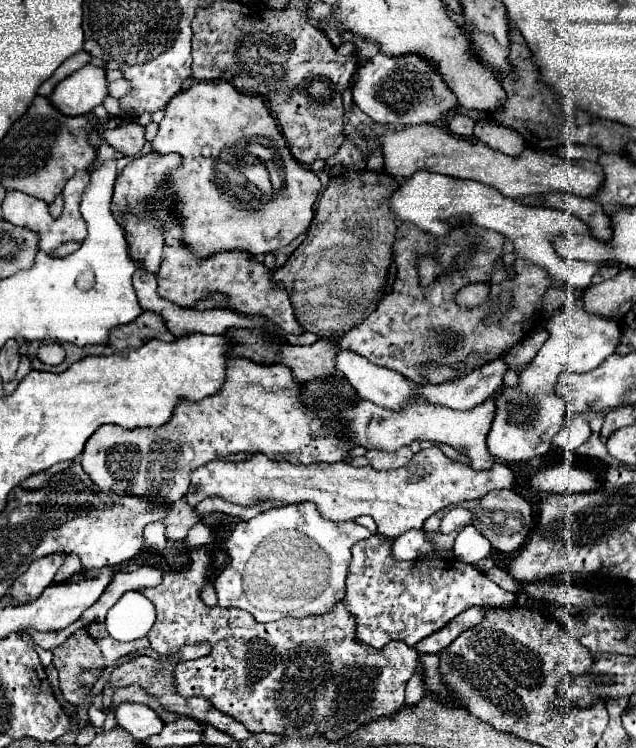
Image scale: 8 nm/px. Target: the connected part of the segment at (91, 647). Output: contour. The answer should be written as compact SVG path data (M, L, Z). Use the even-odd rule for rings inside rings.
M81 628L77 630L73 636L69 636L61 646L53 648L53 666L57 668L59 672L59 686L61 686L61 694L63 698L75 706L75 718L73 718L73 728L77 730L83 730L87 726L87 712L91 708L91 690L93 688L85 688L85 684L81 684L81 672L93 672L93 678L99 680L103 674L105 674L105 666L101 664L103 656L101 656L101 650L97 648L93 636L87 632L87 628Z

